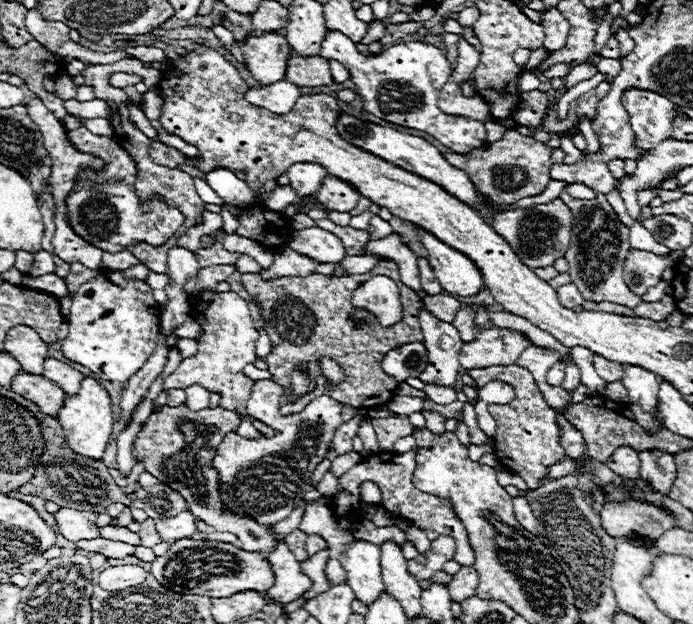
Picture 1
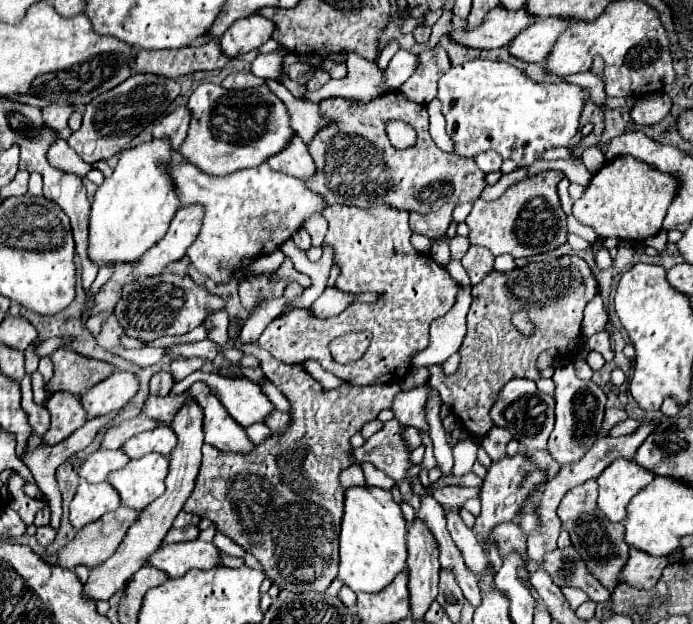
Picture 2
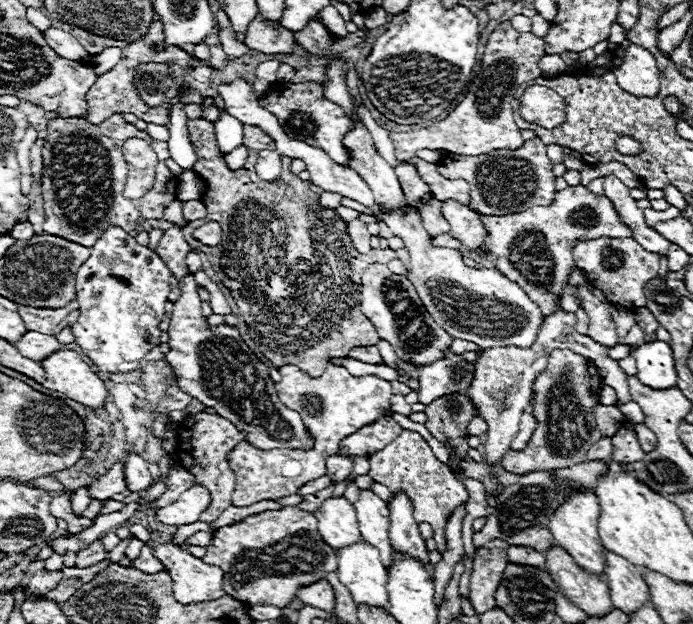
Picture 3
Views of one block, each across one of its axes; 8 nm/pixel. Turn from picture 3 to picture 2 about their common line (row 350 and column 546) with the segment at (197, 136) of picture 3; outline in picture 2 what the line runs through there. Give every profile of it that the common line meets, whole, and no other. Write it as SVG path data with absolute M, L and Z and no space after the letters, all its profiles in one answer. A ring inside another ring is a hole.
M562 256L562 258L550 258L546 262L532 262L524 268L516 268L512 272L490 272L478 286L472 288L472 306L466 318L466 336L460 346L460 368L452 376L444 376L440 366L430 366L430 384L440 392L440 398L444 404L450 404L454 414L460 416L462 424L472 436L484 436L488 430L494 426L490 418L490 406L496 400L498 390L512 378L528 378L528 380L538 380L538 370L536 370L536 358L540 352L554 348L562 350L570 338L576 338L580 334L580 322L582 322L582 312L584 306L596 296L598 284L596 278L592 276L588 264L578 258L578 256ZM516 310L526 310L530 320L536 324L534 336L526 338L518 330L514 330L510 318Z

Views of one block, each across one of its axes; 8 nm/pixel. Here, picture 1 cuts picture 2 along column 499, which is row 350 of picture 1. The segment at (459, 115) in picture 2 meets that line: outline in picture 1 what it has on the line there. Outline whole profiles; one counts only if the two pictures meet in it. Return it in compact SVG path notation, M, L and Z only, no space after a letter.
M100 270L100 276L88 280L86 284L80 286L78 292L72 294L72 308L68 314L68 326L70 332L68 336L60 342L62 344L62 354L88 368L102 380L110 382L126 382L134 372L142 368L142 364L148 360L152 350L156 348L158 336L160 336L160 308L156 306L156 300L152 298L152 290L146 282L140 280L130 280L124 278L120 270Z

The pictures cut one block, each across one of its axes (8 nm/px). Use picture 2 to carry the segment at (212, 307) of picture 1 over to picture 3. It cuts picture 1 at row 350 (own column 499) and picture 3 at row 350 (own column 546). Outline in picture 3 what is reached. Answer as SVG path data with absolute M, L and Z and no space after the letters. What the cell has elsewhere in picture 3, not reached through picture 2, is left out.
M172 226L170 230L166 230L154 250L164 260L168 270L180 278L182 296L178 302L174 302L174 312L168 328L170 352L166 354L166 362L178 374L178 388L198 398L208 408L214 408L216 414L232 420L232 424L236 424L236 428L240 428L240 432L244 434L244 440L260 450L310 450L314 446L314 438L306 430L300 414L292 412L278 400L274 382L268 376L268 368L244 344L238 330L226 324L208 330L206 318L200 312L196 282L192 280L192 276L188 276L186 254L190 252L190 246L182 238L182 228Z

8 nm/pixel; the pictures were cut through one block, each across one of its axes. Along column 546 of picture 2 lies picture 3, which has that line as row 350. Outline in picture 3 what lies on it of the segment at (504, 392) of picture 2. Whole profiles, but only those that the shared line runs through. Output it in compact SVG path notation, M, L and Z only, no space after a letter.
M372 264L362 272L360 296L364 316L372 320L378 336L394 346L394 352L400 360L412 360L414 364L426 366L442 358L442 350L450 346L452 336L444 332L444 328L440 328L434 318L424 310L412 282L406 276L392 274L386 264Z

